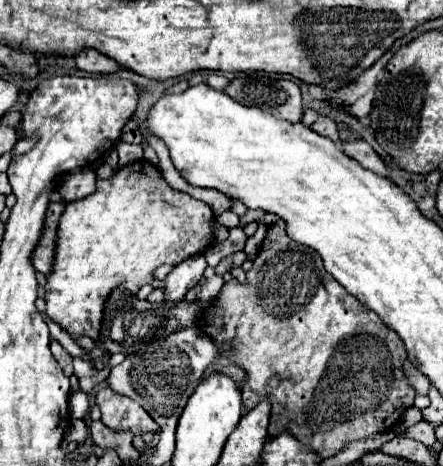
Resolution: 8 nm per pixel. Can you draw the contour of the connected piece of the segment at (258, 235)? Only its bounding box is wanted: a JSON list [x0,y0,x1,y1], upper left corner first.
[246,225,268,261]

